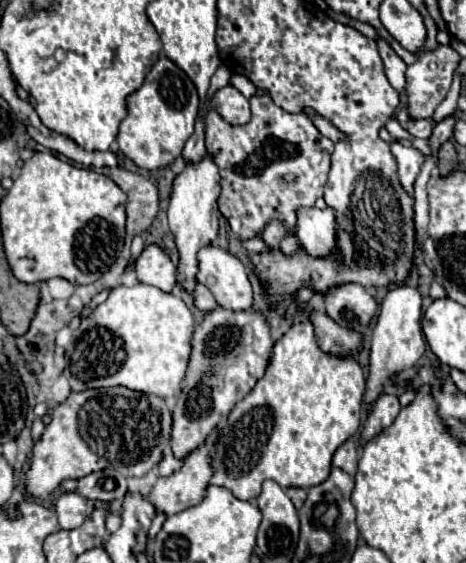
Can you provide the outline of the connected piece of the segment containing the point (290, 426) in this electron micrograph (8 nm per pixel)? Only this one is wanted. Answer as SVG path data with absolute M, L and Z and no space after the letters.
M310 320L292 324L292 328L274 344L266 374L230 412L214 446L212 466L216 474L210 484L232 490L240 500L254 500L260 494L262 482L268 478L278 482L282 488L310 488L324 482L330 474L336 448L352 438L360 426L364 384L364 370L352 354L334 356L320 350L314 324Z

